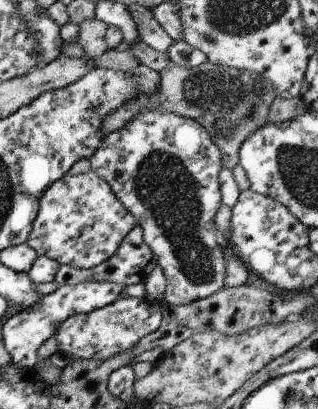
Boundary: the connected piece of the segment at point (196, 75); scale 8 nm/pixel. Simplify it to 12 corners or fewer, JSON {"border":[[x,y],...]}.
{"border":[[168,67],[156,95],[112,111],[100,133],[142,111],[203,124],[233,170],[269,122],[272,81],[248,70]]}

